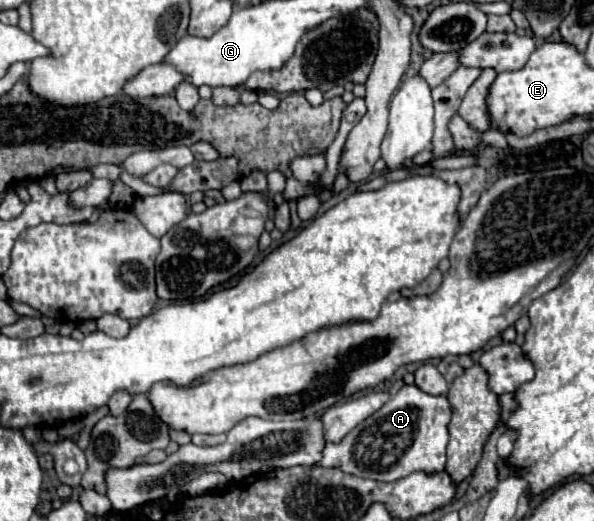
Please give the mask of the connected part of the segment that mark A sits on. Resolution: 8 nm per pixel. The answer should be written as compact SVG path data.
M403 385L395 397L347 433L341 443L329 443L317 465L335 467L343 473L373 481L397 481L415 471L427 475L439 473L445 469L449 419L451 409L447 397L427 395L417 385Z

